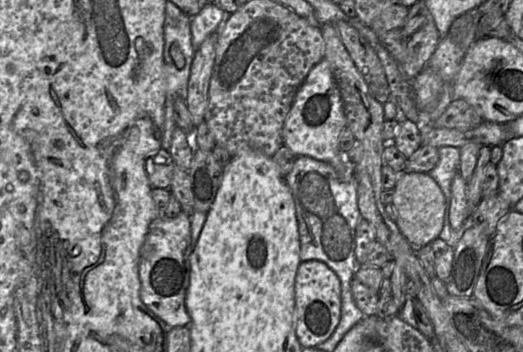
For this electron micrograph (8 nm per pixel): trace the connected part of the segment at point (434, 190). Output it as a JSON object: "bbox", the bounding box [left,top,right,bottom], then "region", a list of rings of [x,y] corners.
{"bbox":[392,171,445,247],"region":[[[404,171],[399,174],[392,203],[396,210],[395,224],[413,247],[423,247],[438,238],[443,228],[445,197],[429,173]]]}

